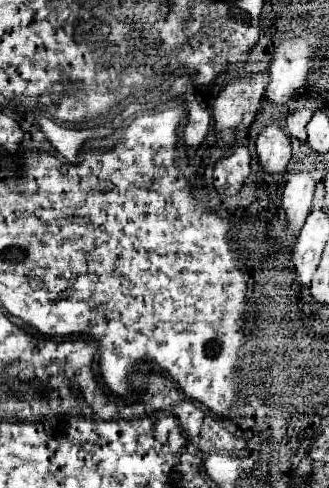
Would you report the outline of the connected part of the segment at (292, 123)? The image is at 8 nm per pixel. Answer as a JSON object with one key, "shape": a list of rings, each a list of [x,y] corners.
{"shape":[[[307,108],[289,112],[289,116],[287,116],[287,132],[289,132],[293,138],[297,138],[299,142],[305,142],[305,140],[307,140],[305,126],[307,126],[307,122],[311,120],[311,116],[313,116],[313,110],[307,110]]]}

